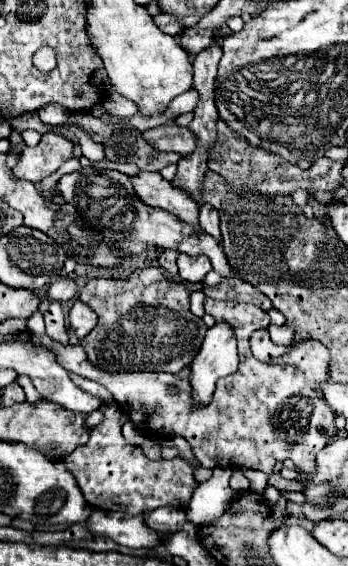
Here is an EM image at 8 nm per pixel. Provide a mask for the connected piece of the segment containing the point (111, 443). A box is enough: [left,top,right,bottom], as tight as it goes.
[65,404,199,514]

